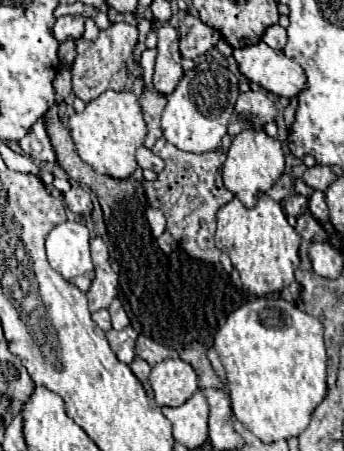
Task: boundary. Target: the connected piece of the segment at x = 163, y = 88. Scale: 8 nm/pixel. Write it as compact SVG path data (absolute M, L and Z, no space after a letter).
M164 23L158 27L156 35L158 35L158 47L156 47L158 55L156 55L156 67L154 67L154 89L158 93L170 95L182 77L178 31L170 23Z

